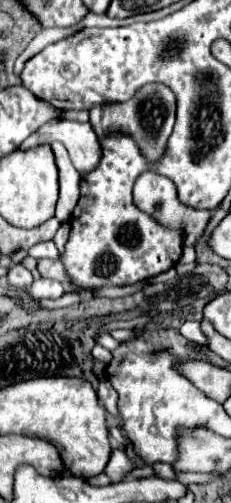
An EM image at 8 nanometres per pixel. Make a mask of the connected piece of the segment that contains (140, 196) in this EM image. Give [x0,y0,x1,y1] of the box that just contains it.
[134,170,210,246]

